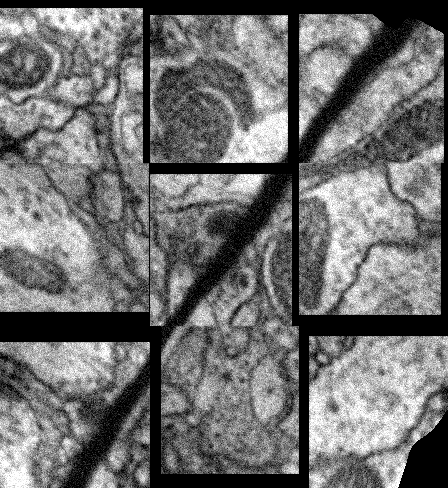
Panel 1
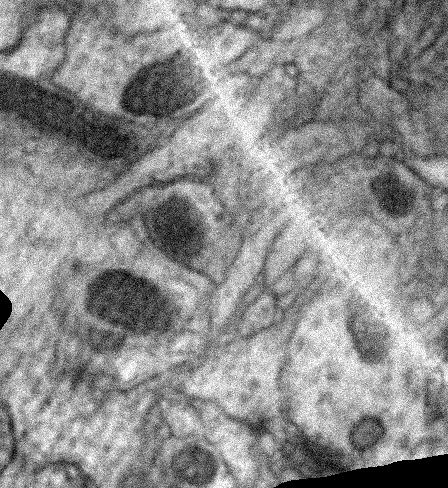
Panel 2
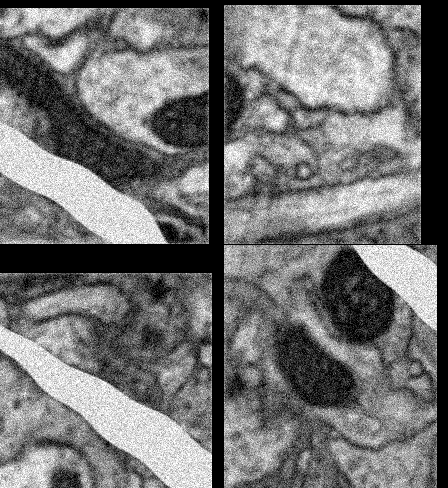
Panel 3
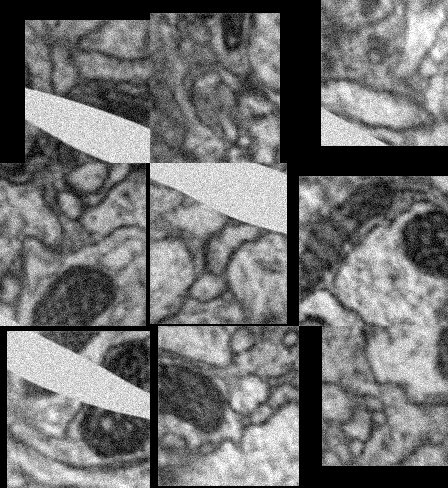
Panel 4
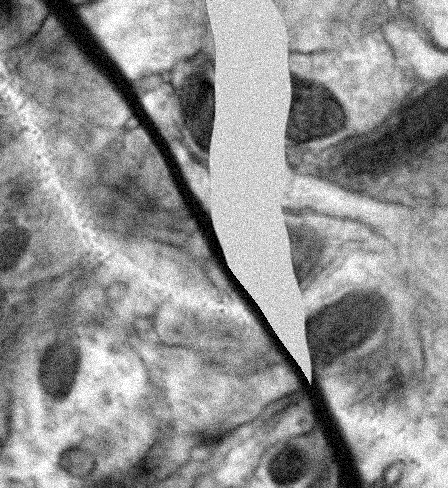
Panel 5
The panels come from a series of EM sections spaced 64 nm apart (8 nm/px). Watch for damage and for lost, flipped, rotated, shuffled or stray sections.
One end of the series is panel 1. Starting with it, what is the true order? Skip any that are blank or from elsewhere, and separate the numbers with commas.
1, 2, 5, 4, 3

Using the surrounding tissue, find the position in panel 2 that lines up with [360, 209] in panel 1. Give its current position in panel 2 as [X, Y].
[101, 69]

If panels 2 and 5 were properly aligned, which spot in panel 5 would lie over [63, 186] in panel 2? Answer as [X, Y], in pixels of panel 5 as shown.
[421, 191]

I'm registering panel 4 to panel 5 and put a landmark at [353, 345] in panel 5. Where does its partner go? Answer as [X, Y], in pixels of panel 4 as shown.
[39, 309]

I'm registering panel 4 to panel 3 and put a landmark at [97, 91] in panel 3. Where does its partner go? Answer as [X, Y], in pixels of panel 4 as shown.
[353, 278]

